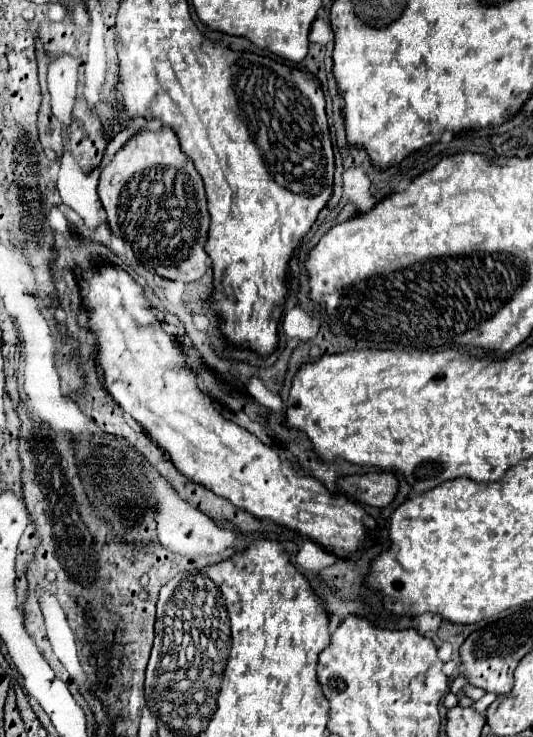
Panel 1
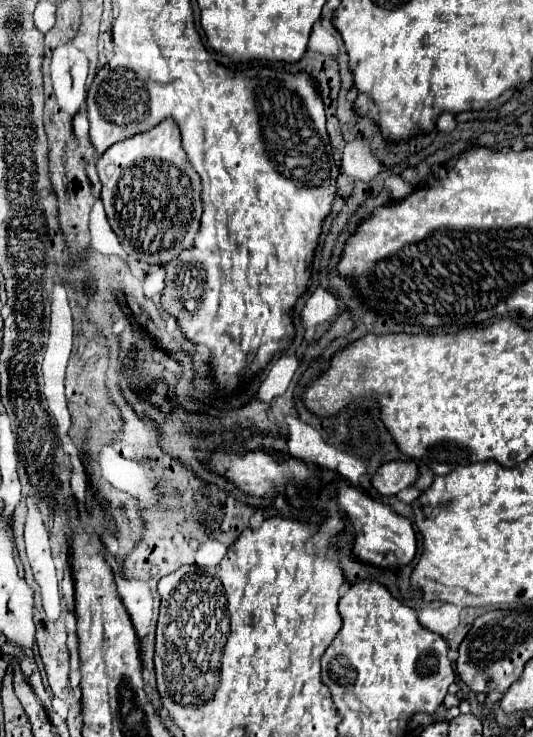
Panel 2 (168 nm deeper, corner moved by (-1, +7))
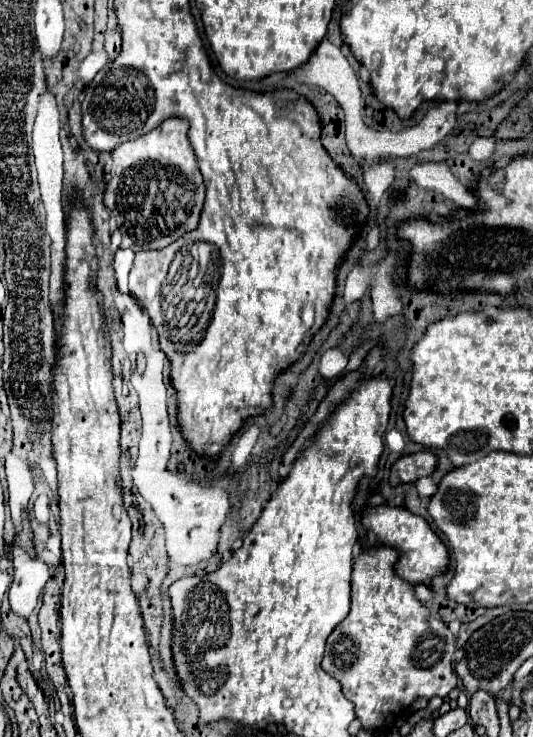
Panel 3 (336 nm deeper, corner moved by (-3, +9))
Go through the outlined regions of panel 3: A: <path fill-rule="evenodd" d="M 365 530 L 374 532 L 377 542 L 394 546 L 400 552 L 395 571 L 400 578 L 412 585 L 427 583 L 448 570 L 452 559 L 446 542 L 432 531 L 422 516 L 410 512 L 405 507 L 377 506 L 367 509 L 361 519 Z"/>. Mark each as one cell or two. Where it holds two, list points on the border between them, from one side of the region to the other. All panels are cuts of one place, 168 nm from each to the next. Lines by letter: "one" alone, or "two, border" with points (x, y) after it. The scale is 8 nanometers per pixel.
A: one

